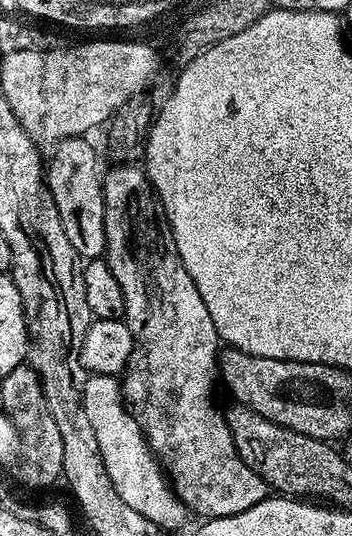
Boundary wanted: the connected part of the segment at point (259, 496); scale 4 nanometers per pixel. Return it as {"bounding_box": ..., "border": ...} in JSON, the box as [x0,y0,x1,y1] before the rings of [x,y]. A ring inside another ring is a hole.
{"bounding_box":[104,166,272,520],"border":[[[118,166],[114,171],[107,173],[104,178],[104,193],[106,196],[106,253],[104,255],[108,268],[112,268],[112,276],[120,283],[120,288],[124,291],[124,312],[125,323],[130,329],[130,337],[133,345],[142,349],[142,354],[131,353],[129,363],[121,375],[120,385],[122,387],[123,399],[132,411],[134,418],[140,424],[142,435],[150,446],[150,451],[154,457],[162,464],[163,471],[170,483],[174,487],[174,494],[186,507],[187,511],[199,514],[199,519],[209,520],[211,518],[223,518],[224,516],[236,516],[236,512],[248,512],[256,504],[260,504],[264,499],[271,497],[272,489],[241,459],[240,452],[237,451],[236,444],[233,443],[232,432],[226,423],[226,415],[223,407],[218,407],[218,402],[214,399],[214,393],[220,390],[220,375],[218,372],[218,355],[220,353],[220,339],[218,337],[218,326],[212,324],[212,316],[208,316],[208,308],[204,305],[204,299],[200,296],[200,291],[196,284],[192,284],[192,276],[188,276],[188,268],[180,260],[180,252],[176,252],[176,240],[172,240],[170,225],[163,214],[161,206],[158,204],[158,196],[154,193],[153,186],[150,185],[149,178],[146,177],[145,169],[134,166]]]}

